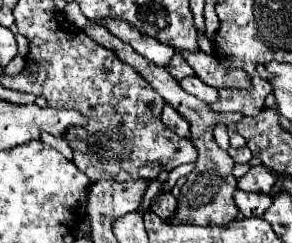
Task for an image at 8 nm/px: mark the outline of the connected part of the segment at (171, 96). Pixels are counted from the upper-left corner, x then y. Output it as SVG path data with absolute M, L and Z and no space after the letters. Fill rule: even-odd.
M92 24L86 28L86 34L96 40L98 44L110 48L116 52L116 56L130 64L134 70L138 70L148 84L168 102L174 104L174 110L178 110L186 120L190 120L190 140L194 144L194 148L198 150L198 160L196 160L196 168L192 174L188 174L186 184L180 188L180 196L178 196L178 208L174 212L174 216L168 222L174 224L198 224L198 226L226 226L230 224L236 216L238 216L238 208L232 200L232 194L236 192L236 178L232 176L232 166L234 160L228 156L228 152L224 152L222 148L218 148L218 144L214 142L212 130L216 124L230 124L230 122L238 122L242 120L242 112L230 112L230 114L218 114L212 112L210 106L194 96L188 96L188 92L184 92L180 88L180 84L168 74L166 68L158 68L156 64L150 64L150 60L146 60L144 56L138 56L138 52L134 52L134 48L130 48L130 44L118 40L116 36L112 36L106 28L100 28L98 24Z

